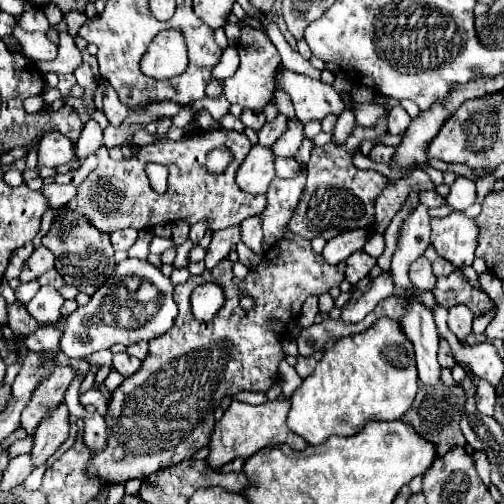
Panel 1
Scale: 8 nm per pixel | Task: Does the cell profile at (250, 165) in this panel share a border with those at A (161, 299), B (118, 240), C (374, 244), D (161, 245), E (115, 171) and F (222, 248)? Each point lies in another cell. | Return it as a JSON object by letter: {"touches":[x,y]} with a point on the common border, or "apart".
{"A":"apart","B":"apart","C":"apart","D":"apart","E":{"touches":[236,179]},"F":"apart"}

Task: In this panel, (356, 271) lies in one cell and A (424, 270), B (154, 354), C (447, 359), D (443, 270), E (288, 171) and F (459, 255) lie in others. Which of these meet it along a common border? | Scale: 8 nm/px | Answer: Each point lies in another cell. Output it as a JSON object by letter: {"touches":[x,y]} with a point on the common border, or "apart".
{"A":"apart","B":{"touches":[345,270]},"C":"apart","D":"apart","E":"apart","F":"apart"}

